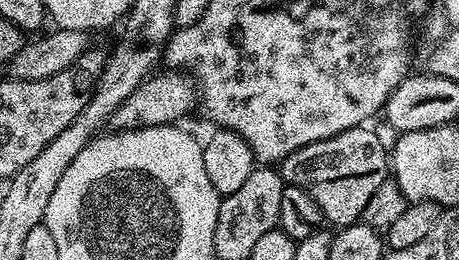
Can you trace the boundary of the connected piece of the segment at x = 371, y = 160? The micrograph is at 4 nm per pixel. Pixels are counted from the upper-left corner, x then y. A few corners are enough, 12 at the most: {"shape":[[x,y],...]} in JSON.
{"shape":[[372,127],[278,163],[332,227],[355,225],[390,177]]}

